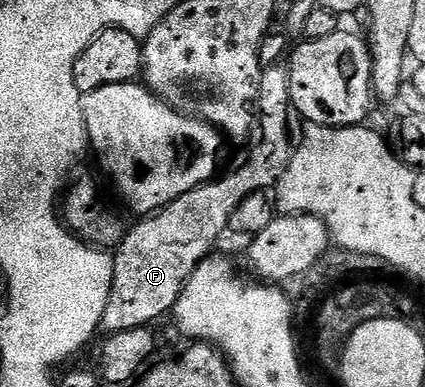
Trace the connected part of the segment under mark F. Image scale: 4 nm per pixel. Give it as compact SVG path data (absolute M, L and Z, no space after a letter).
M270 65L262 72L260 89L256 111L260 119L260 131L262 127L262 140L250 151L250 156L243 161L242 167L235 169L231 175L223 174L209 183L200 185L184 197L176 197L167 207L155 211L137 220L138 224L127 230L124 241L118 244L113 252L114 280L112 281L112 293L108 297L108 305L104 305L104 317L101 330L106 335L115 335L121 331L131 331L137 327L150 327L162 314L173 312L176 301L182 296L182 290L186 282L192 277L192 273L203 261L210 258L218 238L227 234L230 226L230 218L239 209L240 203L252 193L257 191L270 191L280 177L292 165L292 157L296 153L298 144L302 142L304 120L299 115L296 105L292 101L292 85L290 84L290 68L286 65Z

